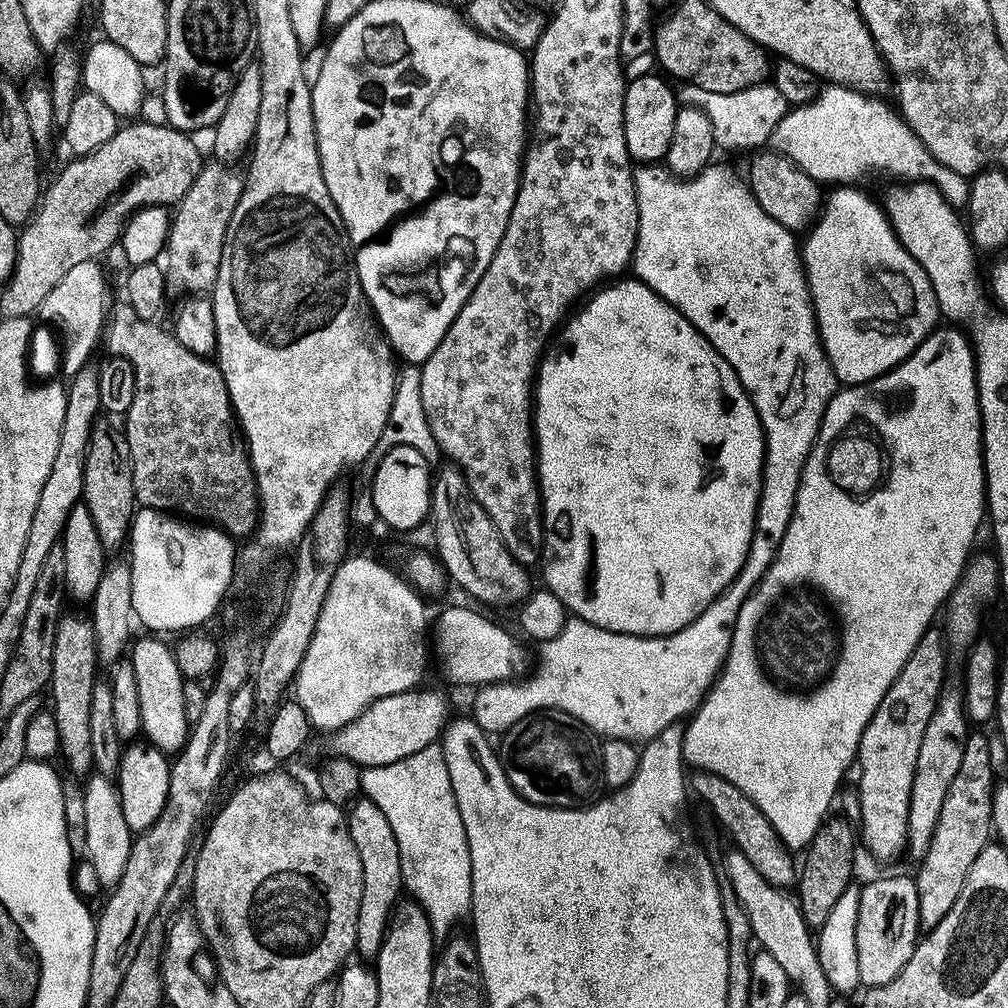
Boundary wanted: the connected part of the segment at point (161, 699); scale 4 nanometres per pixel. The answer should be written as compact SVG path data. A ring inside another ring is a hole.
M148 639L152 640L140 640L138 642L136 640L130 652L130 661L134 666L134 670L137 672L138 693L141 698L142 732L146 737L147 743L152 744L160 752L165 754L179 754L183 752L185 746L187 746L190 735L190 723L187 720L185 699L183 697L183 686L186 679L179 672L175 651L173 651L171 647L167 648L167 646L160 641L163 639Z

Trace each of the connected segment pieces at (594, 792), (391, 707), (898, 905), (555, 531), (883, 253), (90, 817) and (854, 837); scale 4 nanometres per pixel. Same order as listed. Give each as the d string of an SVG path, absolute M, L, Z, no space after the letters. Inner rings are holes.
M555 710L536 712L515 724L510 731L503 733L502 740L504 745L499 745L499 758L504 763L508 781L523 800L529 800L531 804L536 804L540 808L579 810L593 808L604 799L606 785L602 744L596 733L590 731L578 718Z
M424 691L407 692L374 702L353 724L335 733L335 751L344 760L365 769L390 766L433 747L450 723L448 700L440 692Z
M911 875L888 876L863 885L858 912L858 974L865 989L881 988L897 980L914 958L921 939L920 891Z
M624 278L601 287L596 295L567 321L563 329L564 349L557 354L556 361L551 358L543 361L538 387L534 392L534 439L544 510L542 569L544 580L548 583L545 585L547 591L565 604L573 617L607 632L617 632L623 636L673 636L686 630L686 626L690 626L715 600L719 600L746 566L756 533L756 515L764 485L764 425L730 362L726 362L726 358L714 350L714 346L678 309L650 290L650 286L635 278ZM668 503L672 503L673 510L680 512L684 520L696 520L704 516L704 520L697 522L692 536L668 536L668 528L674 527L680 520L678 513L668 513ZM675 564L680 568L689 568L689 572L681 576L659 576L652 569L672 568Z
M840 186L836 192L824 204L824 213L820 216L820 221L812 228L812 233L808 236L808 241L802 244L802 259L804 261L804 272L808 275L808 289L812 295L812 304L815 307L816 323L819 326L820 339L823 342L824 352L827 354L832 369L835 370L837 379L846 386L859 386L869 384L893 368L899 367L908 360L928 340L933 332L937 331L941 321L940 303L934 294L934 286L922 270L922 266L912 257L910 250L902 246L898 234L892 229L892 223L888 220L887 211L880 208L864 192L859 192L856 186Z
M99 774L91 775L84 786L86 802L87 863L90 862L97 880L111 890L117 887L129 864L134 833L129 830L117 785L109 778Z
M829 819L820 827L820 833L812 839L807 849L808 865L798 880L798 903L808 927L819 930L826 926L834 906L846 894L848 888L853 887L852 875L856 872L856 844L858 848L858 832L851 828L844 820ZM856 831L856 832L855 832Z

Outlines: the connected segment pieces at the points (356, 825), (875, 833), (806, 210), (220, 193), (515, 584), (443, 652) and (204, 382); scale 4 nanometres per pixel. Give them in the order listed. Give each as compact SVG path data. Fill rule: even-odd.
M361 798L355 801L347 817L350 838L354 838L354 846L358 846L358 854L362 858L362 886L364 887L362 910L358 914L356 952L364 955L365 961L372 962L382 950L393 915L406 892L402 858L398 850L398 838L394 838L390 821L386 818L386 814L382 814L382 810L378 810L378 806L374 806L372 800Z
M930 630L922 638L922 642L918 642L918 646L914 650L914 654L910 658L910 662L906 662L906 666L902 670L902 674L894 682L894 686L890 686L890 690L886 694L886 698L882 702L882 706L878 706L878 710L874 714L874 718L870 722L870 726L864 729L860 735L860 754L858 757L858 768L860 764L860 824L862 829L862 844L868 847L868 852L876 860L888 864L891 860L896 860L900 855L908 852L908 827L910 826L910 798L914 790L914 774L918 770L918 754L922 754L922 738L926 738L926 726L930 726L930 718L934 718L934 710L941 692L946 687L944 679L948 676L948 656L950 657L950 649L943 631Z
M760 150L748 164L748 176L746 183L751 188L754 198L786 230L793 234L801 234L816 220L816 215L820 212L820 203L824 196L821 185L817 184L810 174L806 174L794 161L786 159L778 152L771 150Z
M212 162L202 169L198 182L194 182L190 194L186 194L186 198L175 209L172 233L168 235L166 273L173 289L181 288L184 294L211 294L215 292L222 254L226 246L226 234L230 230L234 210L238 210L238 202L242 202L245 183L245 173L239 172L236 166L229 166L224 162Z
M447 466L434 476L431 523L436 529L435 555L447 579L453 585L472 594L485 606L512 608L524 604L534 592L532 576L525 565L520 564L514 554L502 542L502 534L494 526L490 514L472 496L464 471Z
M449 606L444 610L440 621L434 624L434 648L440 651L440 660L450 683L479 690L489 684L507 684L525 675L524 648L506 629L487 620L485 613Z
M122 302L116 309L111 309L102 339L103 347L108 347L109 357L125 359L136 371L136 397L126 415L126 449L133 464L136 503L140 508L153 508L156 512L175 514L180 518L214 522L215 527L233 538L251 537L260 526L260 491L252 460L248 457L247 443L232 408L226 378L219 363L190 354L190 350L178 342L175 334L158 325L143 320L128 302Z

